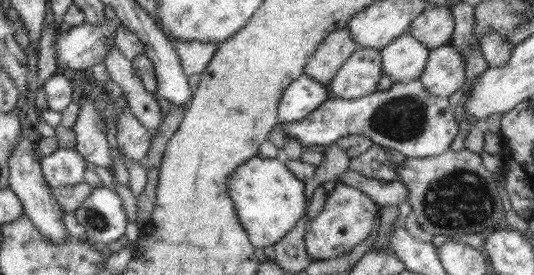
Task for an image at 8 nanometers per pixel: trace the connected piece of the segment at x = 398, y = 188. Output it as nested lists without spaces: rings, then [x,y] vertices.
[[[350,169],[345,171],[337,181],[355,187],[355,189],[367,194],[377,205],[383,207],[399,205],[399,203],[407,201],[407,197],[409,197],[409,188],[401,180],[383,181],[373,179]]]

